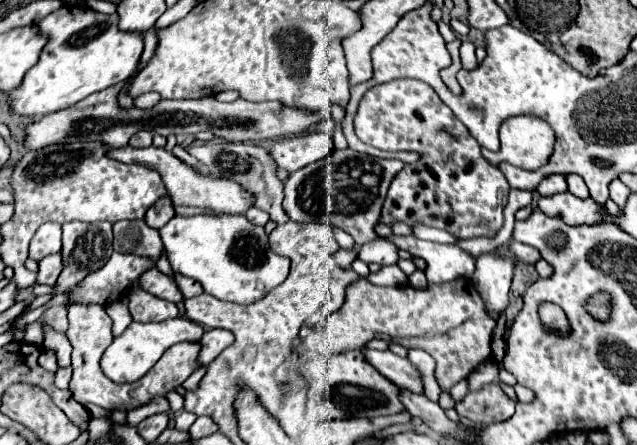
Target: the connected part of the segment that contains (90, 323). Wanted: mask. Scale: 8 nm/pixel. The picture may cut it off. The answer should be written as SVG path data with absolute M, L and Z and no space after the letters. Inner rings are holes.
M71 304L67 334L69 334L69 342L73 346L73 354L71 354L73 376L69 382L69 390L71 390L73 398L83 406L95 404L105 410L127 412L127 410L133 410L133 408L139 408L139 406L151 402L155 396L167 396L171 390L181 386L195 370L201 368L201 364L199 364L199 352L203 348L201 342L179 342L179 344L171 346L139 382L117 384L117 382L111 382L105 374L101 374L101 366L99 366L101 354L114 339L112 320L107 316L105 308L99 308L95 304Z

